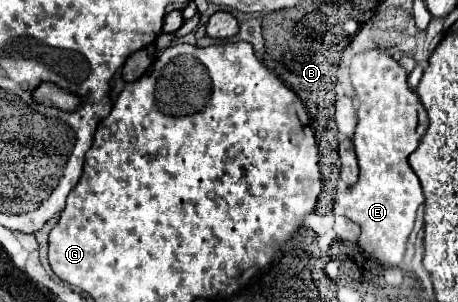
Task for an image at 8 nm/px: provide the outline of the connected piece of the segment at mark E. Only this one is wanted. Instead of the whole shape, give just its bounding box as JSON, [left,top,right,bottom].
[334,50,428,266]

